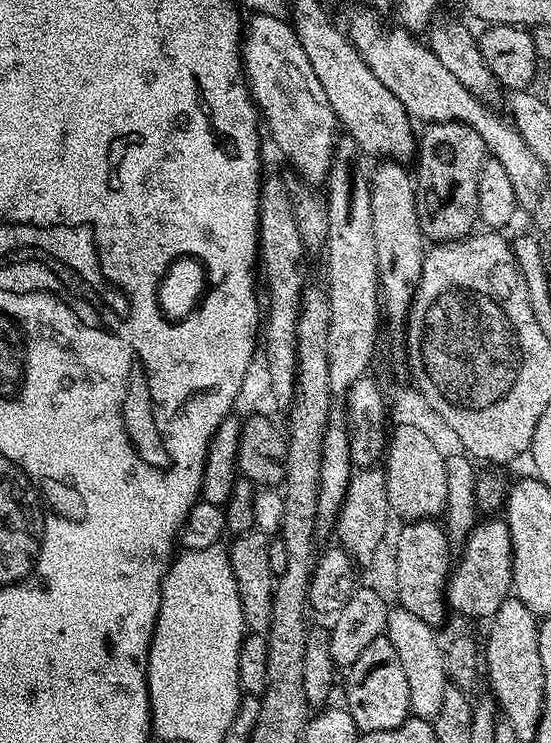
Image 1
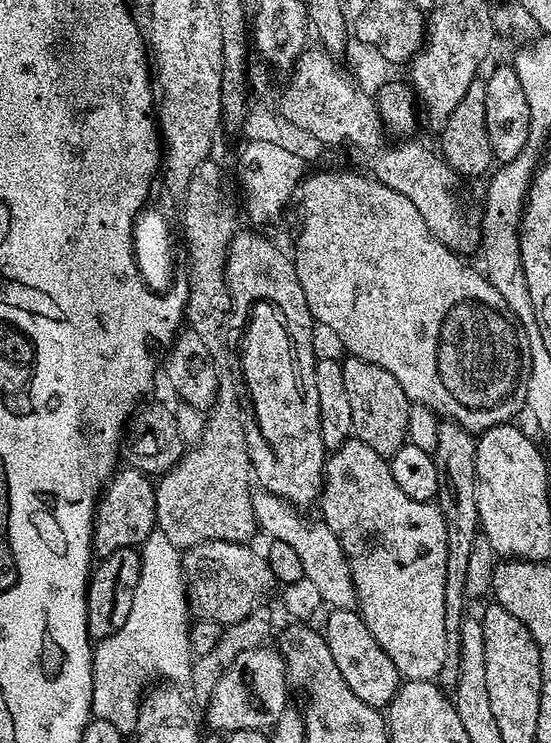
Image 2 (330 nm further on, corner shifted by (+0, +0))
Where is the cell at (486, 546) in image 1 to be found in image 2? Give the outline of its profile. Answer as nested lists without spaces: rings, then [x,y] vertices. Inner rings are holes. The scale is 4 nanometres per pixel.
[[[349,438],[342,447],[335,449],[327,457],[324,466],[324,487],[320,490],[318,501],[319,508],[321,512],[319,515],[324,524],[330,526],[330,530],[334,530],[334,534],[348,558],[348,565],[356,586],[359,614],[366,622],[370,634],[374,634],[378,646],[382,646],[382,650],[386,650],[386,654],[390,654],[394,666],[404,680],[435,681],[450,655],[450,645],[446,634],[446,606],[444,605],[446,602],[446,522],[439,507],[432,502],[414,502],[414,498],[409,498],[405,492],[398,490],[398,482],[394,482],[394,474],[390,474],[388,460],[374,450],[370,450],[370,446],[366,446],[366,442]]]

